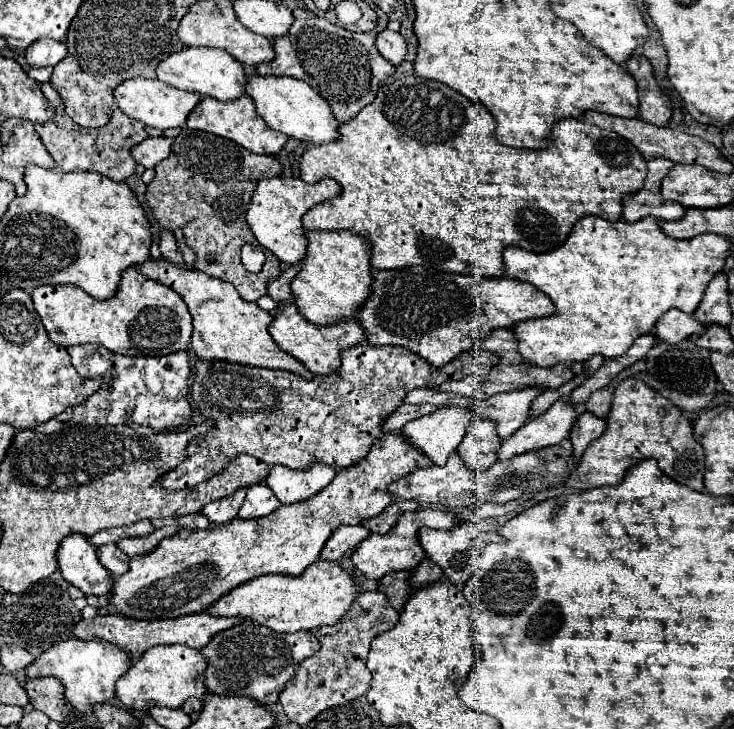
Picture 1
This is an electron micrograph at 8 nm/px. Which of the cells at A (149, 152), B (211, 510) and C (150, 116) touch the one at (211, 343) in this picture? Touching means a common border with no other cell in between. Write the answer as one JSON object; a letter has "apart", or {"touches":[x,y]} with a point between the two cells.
{"A":"apart","B":"apart","C":"apart"}

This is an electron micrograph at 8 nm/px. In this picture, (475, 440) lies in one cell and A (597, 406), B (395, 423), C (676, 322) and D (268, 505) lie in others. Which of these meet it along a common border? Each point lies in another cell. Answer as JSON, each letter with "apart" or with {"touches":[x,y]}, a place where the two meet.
{"A":"apart","B":"apart","C":"apart","D":"apart"}

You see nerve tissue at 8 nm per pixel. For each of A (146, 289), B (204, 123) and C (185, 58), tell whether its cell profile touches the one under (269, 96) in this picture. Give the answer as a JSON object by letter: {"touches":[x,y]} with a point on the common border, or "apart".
{"A":"apart","B":{"touches":[263,118]},"C":{"touches":[245,86]}}

